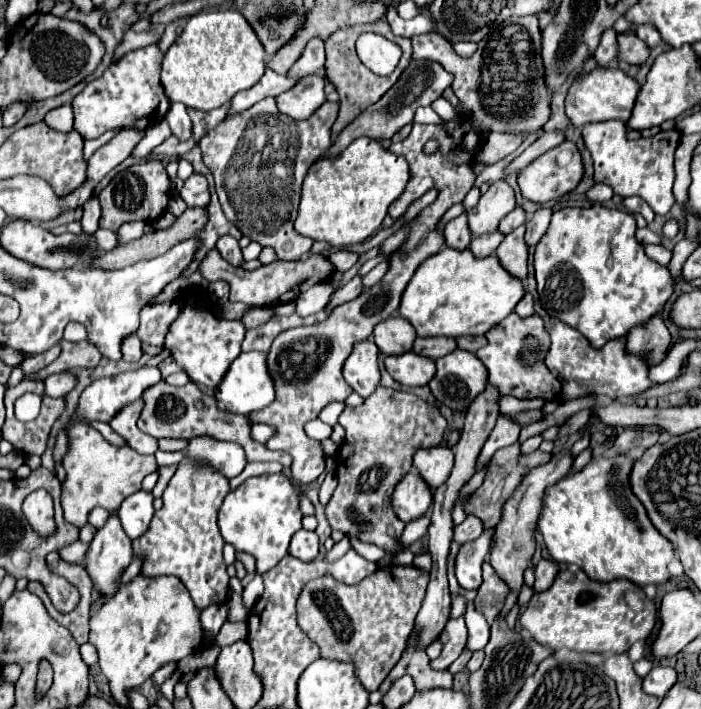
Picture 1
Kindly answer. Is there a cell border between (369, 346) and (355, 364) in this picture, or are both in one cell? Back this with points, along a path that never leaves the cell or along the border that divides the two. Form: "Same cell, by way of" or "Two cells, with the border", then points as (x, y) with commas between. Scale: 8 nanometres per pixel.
Same cell, by way of (360, 365)

